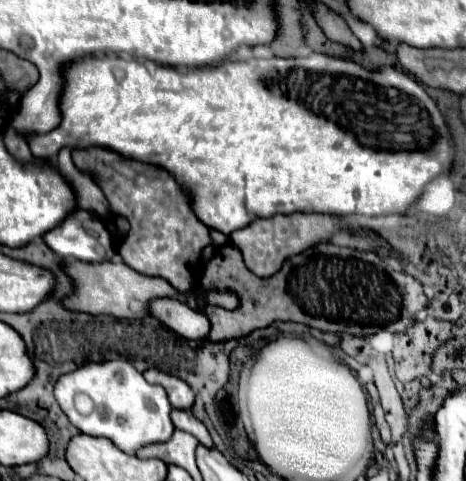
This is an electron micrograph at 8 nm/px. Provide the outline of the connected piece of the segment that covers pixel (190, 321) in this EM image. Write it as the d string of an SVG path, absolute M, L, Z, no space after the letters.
M156 299L150 303L150 315L158 317L164 325L174 329L186 339L206 339L210 333L210 319L174 299Z

